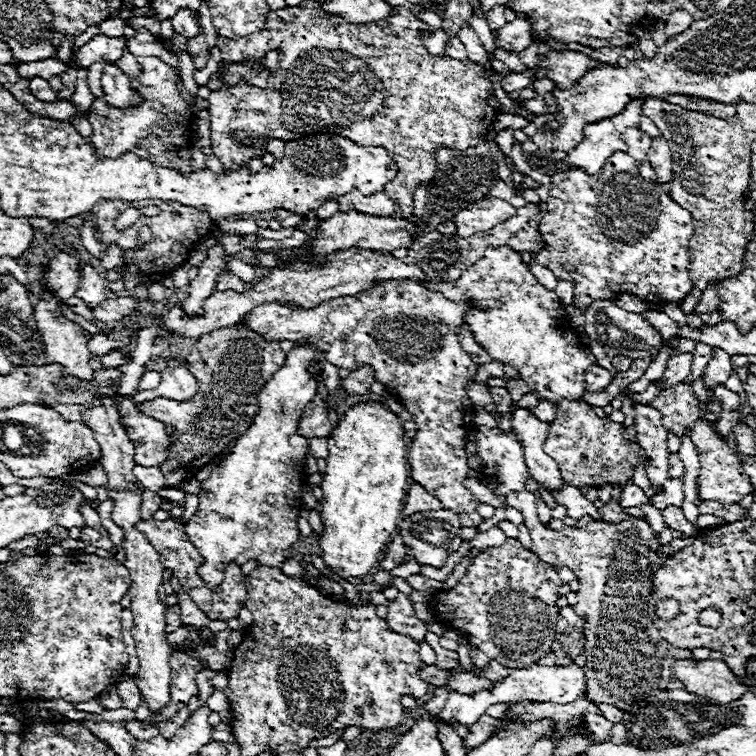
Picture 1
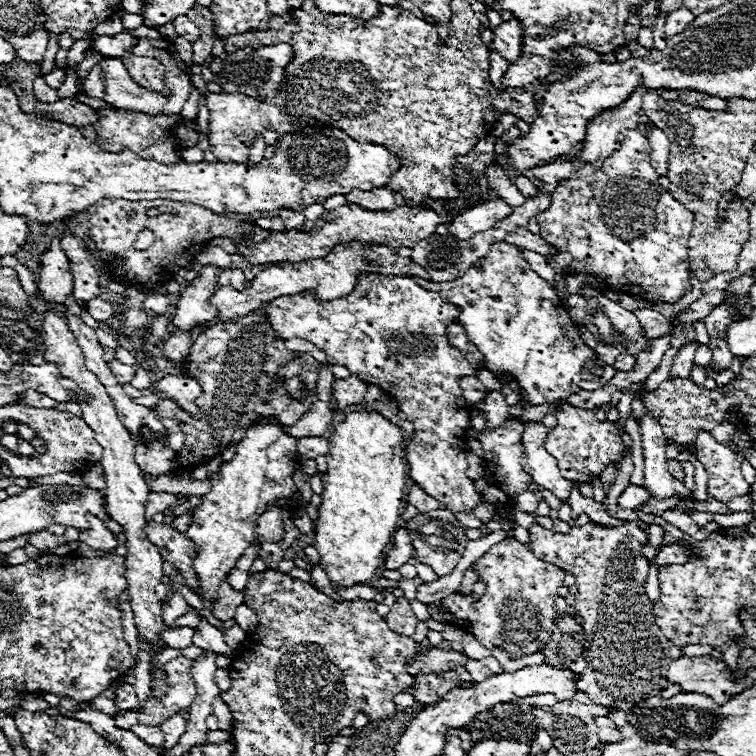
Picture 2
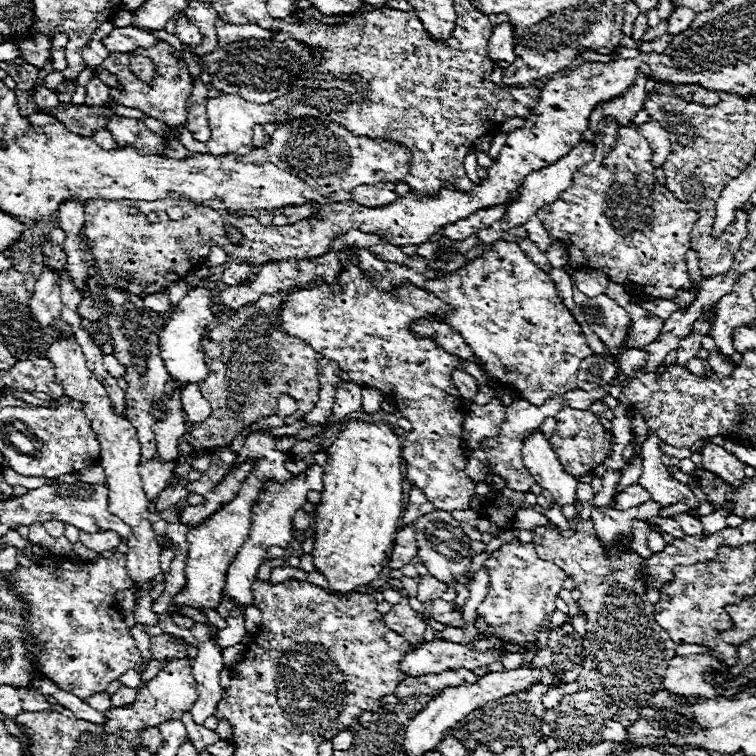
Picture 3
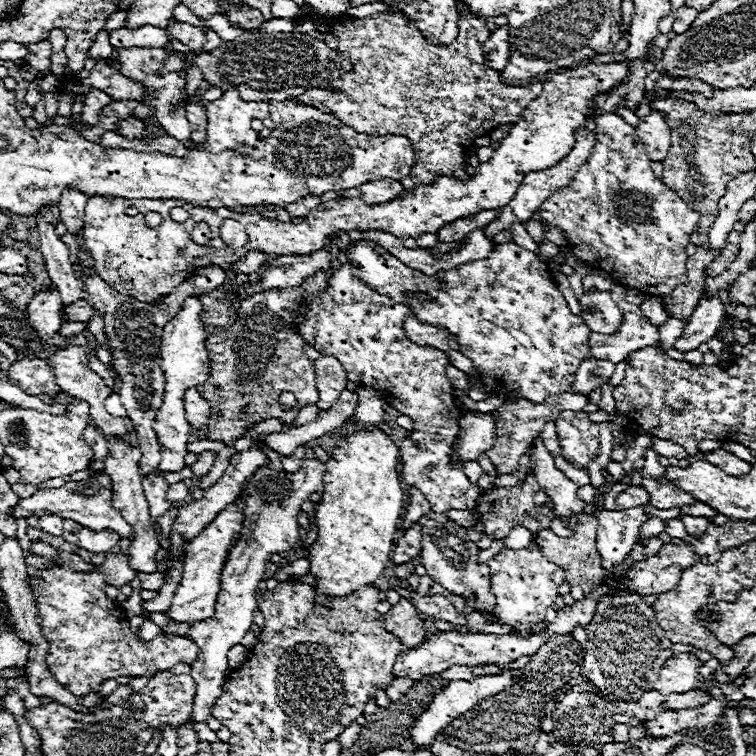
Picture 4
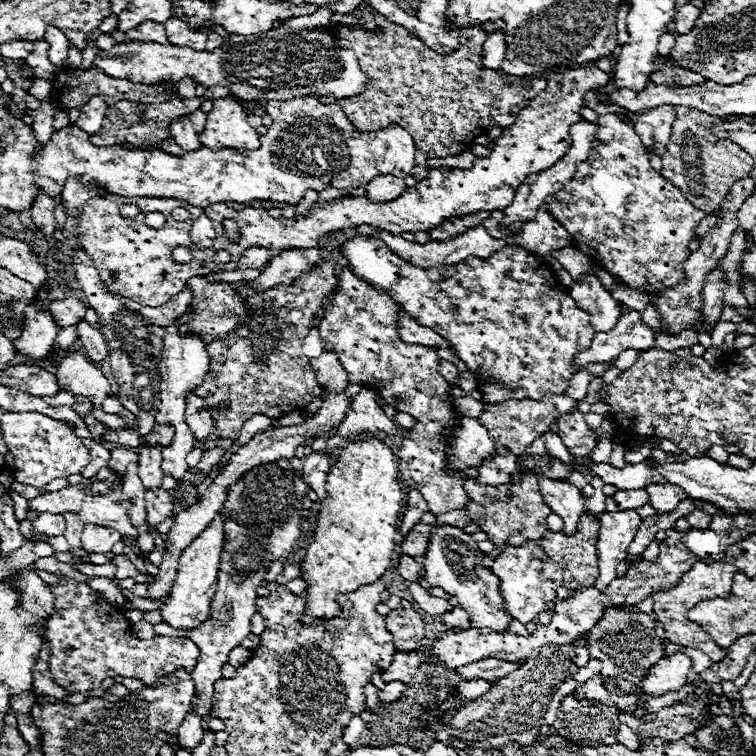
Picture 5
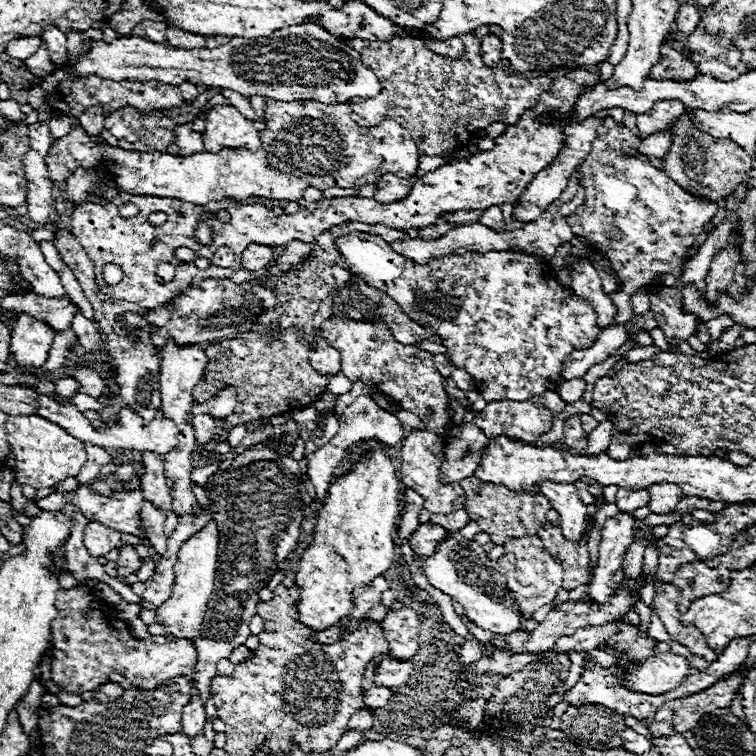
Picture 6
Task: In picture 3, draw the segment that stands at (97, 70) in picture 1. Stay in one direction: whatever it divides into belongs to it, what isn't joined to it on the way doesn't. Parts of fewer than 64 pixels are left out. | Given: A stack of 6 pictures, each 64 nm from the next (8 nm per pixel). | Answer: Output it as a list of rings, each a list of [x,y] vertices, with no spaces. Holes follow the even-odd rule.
[[[92,76],[90,78],[86,90],[88,90],[88,94],[86,94],[86,104],[88,106],[100,106],[100,104],[108,102],[108,98],[110,98],[108,86],[98,76]]]

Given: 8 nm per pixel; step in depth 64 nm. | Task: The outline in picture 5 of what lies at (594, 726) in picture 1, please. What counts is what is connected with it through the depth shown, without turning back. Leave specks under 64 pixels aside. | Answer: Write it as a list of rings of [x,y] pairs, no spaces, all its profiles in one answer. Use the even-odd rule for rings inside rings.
[[[620,724],[616,740],[618,740],[620,744],[628,746],[630,750],[638,750],[638,748],[640,748],[640,738],[638,738],[638,736],[636,736],[636,734],[626,726],[626,724]]]

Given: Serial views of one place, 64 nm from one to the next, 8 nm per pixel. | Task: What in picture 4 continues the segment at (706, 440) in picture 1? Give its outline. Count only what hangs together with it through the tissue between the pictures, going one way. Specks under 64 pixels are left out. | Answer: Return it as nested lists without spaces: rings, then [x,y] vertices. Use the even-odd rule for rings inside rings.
[[[722,448],[710,452],[710,462],[734,478],[740,478],[742,474],[748,473],[751,469],[751,464],[740,460],[738,456],[734,456],[730,452],[724,452]]]

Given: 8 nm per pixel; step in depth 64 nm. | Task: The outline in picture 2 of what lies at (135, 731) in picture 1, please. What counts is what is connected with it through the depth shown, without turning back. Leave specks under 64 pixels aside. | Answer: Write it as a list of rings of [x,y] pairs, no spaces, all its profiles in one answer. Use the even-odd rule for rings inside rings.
[[[134,726],[132,732],[148,745],[157,748],[163,745],[164,733],[158,726]]]

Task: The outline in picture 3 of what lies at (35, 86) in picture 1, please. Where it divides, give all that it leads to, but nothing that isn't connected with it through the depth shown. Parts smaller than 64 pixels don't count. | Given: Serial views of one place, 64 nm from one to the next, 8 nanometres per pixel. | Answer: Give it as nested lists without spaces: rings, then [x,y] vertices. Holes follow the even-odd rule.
[[[40,84],[40,86],[36,88],[34,102],[38,104],[39,112],[41,113],[46,113],[59,104],[56,92],[54,90],[48,90],[44,84]]]

